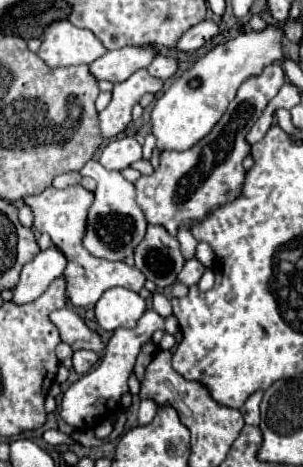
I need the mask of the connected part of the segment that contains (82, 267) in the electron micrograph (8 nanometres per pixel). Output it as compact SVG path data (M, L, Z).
M79 184L69 186L65 190L57 190L51 186L37 196L27 196L25 204L33 210L35 230L47 232L51 236L53 246L57 246L57 250L61 250L63 256L67 258L67 268L63 276L67 282L67 298L73 302L73 306L93 306L101 298L101 294L113 286L121 286L133 292L139 292L143 288L145 284L143 272L135 270L133 266L127 266L125 262L95 258L85 250L81 240L85 238L87 212L89 212L89 206L93 204L93 192L85 190Z

